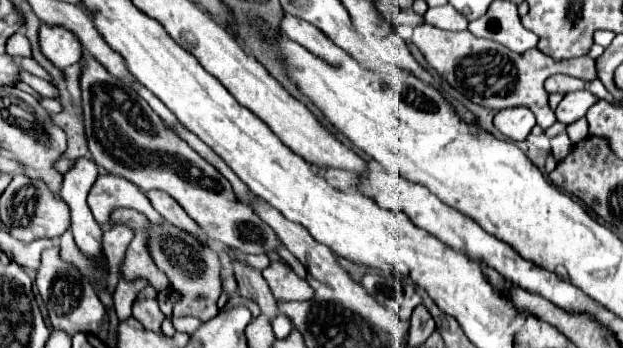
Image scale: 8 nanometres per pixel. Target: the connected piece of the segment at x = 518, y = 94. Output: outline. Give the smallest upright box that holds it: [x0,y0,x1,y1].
[412,23,598,129]

